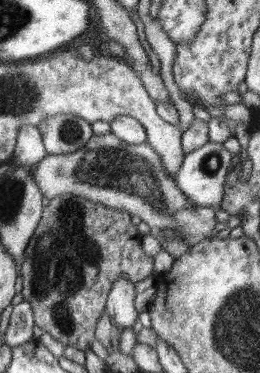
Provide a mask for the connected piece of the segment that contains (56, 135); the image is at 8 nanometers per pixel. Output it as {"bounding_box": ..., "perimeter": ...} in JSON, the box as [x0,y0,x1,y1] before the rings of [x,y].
{"bounding_box":[38,113,92,155],"perimeter":[[[69,113],[49,116],[41,121],[38,128],[46,152],[51,155],[76,152],[92,137],[91,124]]]}

